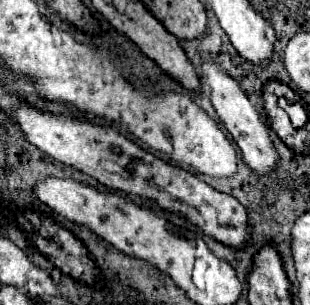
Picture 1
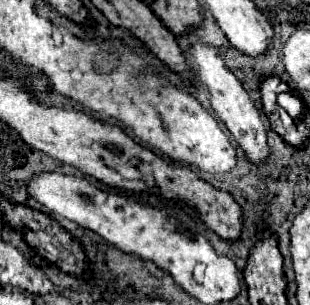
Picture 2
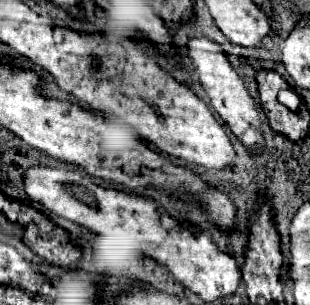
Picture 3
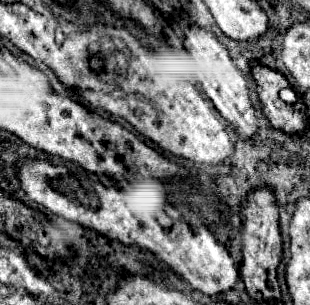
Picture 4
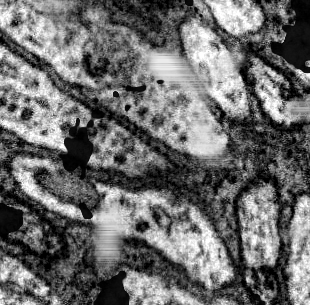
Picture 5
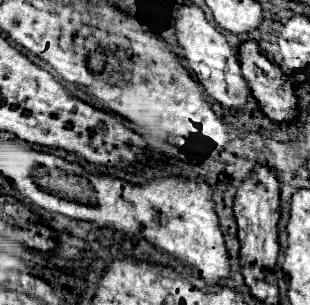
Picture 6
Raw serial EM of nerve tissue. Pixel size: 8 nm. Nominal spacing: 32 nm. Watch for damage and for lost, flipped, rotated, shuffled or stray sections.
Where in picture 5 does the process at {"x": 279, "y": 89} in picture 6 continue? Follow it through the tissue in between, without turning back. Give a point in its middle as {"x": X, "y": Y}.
{"x": 269, "y": 82}

